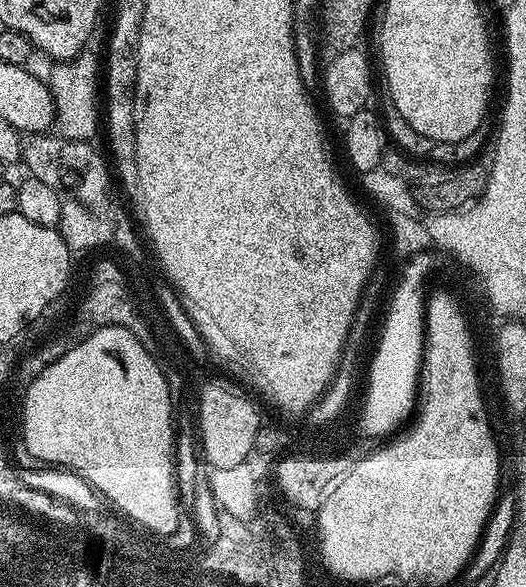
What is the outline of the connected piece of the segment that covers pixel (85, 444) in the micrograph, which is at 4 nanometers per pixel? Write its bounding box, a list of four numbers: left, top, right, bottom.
[19,326,182,536]

